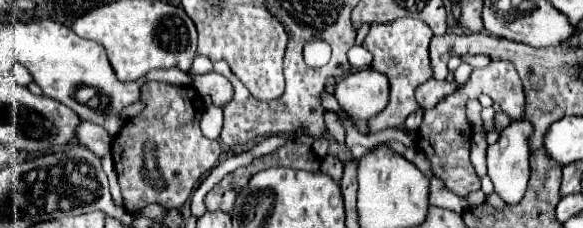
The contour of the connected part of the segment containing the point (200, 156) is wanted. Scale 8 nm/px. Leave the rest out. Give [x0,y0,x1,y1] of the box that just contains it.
[111,82,221,212]

